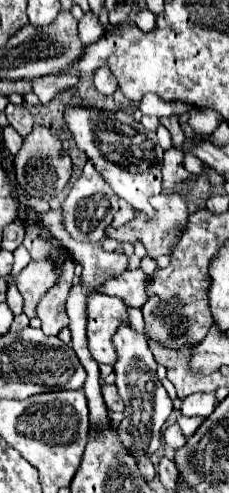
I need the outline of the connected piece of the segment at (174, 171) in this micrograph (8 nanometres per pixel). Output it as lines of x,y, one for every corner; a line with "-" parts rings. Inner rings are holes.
176,147
168,149
164,153
164,163
162,163
162,187
166,193
174,193
178,189
178,183
190,177
190,173
182,165
184,153

